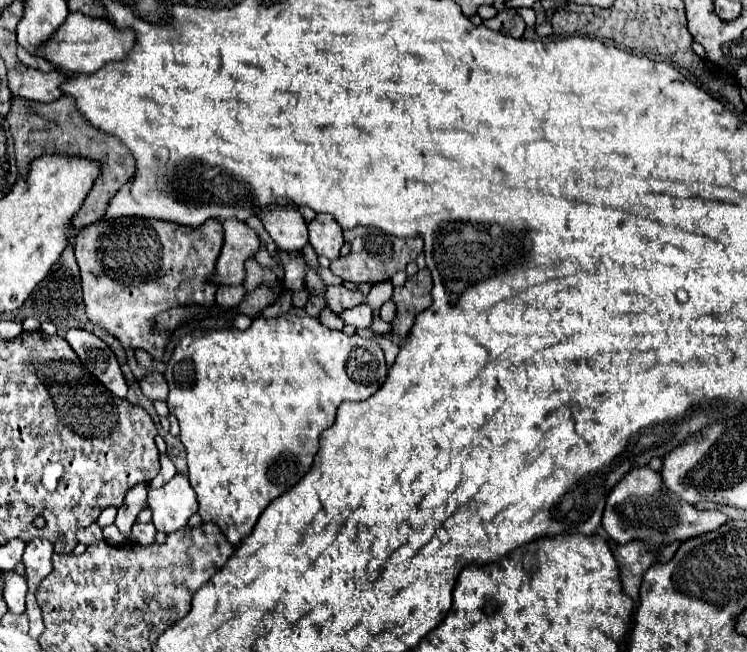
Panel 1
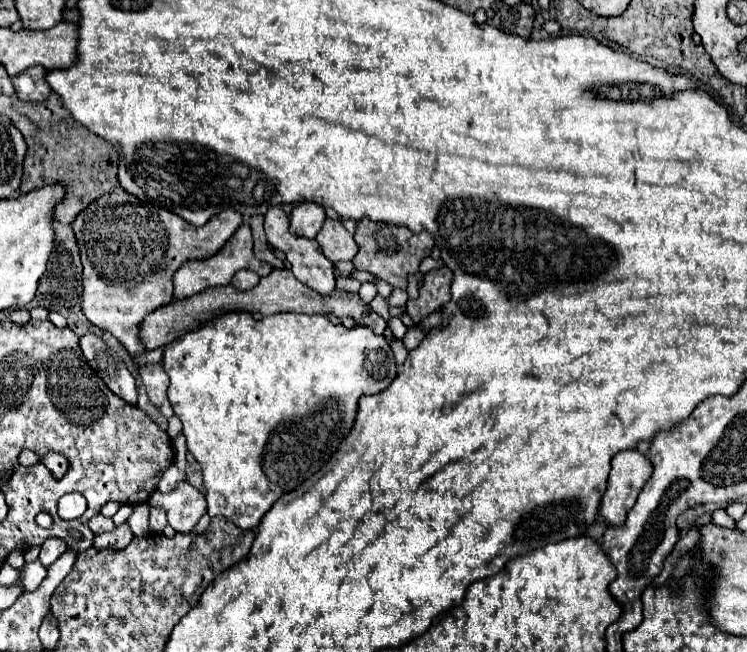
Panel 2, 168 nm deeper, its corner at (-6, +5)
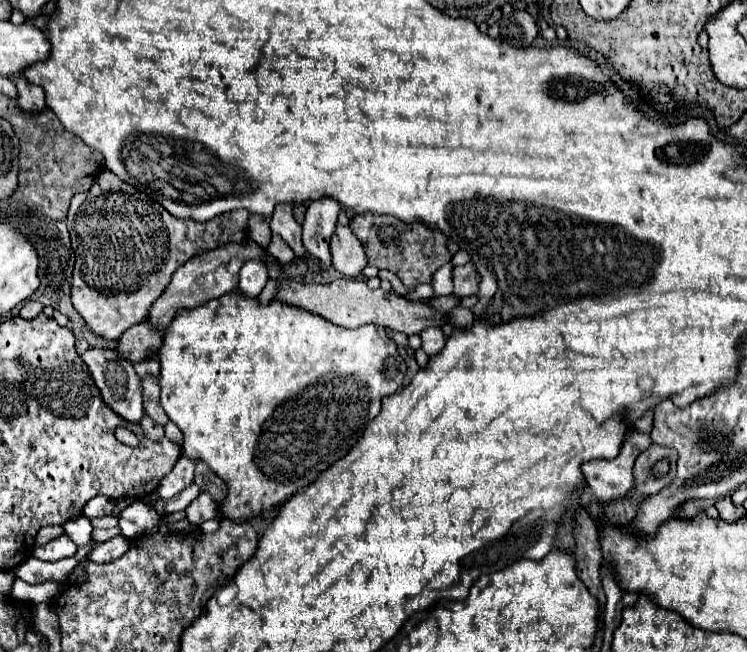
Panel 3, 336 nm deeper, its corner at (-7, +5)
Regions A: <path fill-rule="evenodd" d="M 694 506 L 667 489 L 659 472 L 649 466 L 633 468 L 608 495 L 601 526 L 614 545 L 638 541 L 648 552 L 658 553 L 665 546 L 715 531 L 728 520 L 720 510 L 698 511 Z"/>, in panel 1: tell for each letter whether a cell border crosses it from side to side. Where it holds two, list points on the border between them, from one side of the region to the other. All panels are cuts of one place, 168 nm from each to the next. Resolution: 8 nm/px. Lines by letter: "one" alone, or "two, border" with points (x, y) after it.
A: one

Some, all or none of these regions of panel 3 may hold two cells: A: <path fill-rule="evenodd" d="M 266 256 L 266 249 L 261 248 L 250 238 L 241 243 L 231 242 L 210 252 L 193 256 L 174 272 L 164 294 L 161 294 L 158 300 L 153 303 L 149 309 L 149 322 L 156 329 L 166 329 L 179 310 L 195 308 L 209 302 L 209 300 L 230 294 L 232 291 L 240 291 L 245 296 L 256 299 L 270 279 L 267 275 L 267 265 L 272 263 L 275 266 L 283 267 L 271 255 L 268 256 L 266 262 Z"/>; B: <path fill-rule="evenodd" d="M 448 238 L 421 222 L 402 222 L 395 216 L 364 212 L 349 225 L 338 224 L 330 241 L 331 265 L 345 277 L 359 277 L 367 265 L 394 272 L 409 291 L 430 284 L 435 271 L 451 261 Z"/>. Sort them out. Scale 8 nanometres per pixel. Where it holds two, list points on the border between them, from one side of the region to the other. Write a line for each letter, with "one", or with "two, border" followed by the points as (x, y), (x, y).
A: two, border (266, 266), (261, 261), (247, 261), (238, 271), (238, 290)
B: two, border (349, 225), (350, 230), (363, 248), (368, 264)

